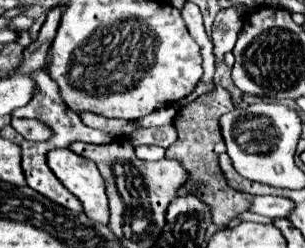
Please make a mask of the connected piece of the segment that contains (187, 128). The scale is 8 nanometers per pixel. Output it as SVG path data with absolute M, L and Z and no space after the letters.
M213 87L209 93L197 97L195 101L191 101L189 105L181 107L177 117L175 117L175 127L179 133L179 139L167 149L169 159L177 159L185 163L185 169L189 171L189 183L185 185L185 189L179 191L181 193L189 193L195 191L195 185L203 185L197 195L211 205L213 211L213 223L219 227L225 227L233 217L237 217L239 213L247 211L249 205L253 203L253 195L251 193L243 193L243 191L235 191L227 185L221 169L219 169L219 155L225 153L225 141L221 137L221 127L219 127L219 119L223 113L229 113L233 109L233 101L229 91L225 91L223 87Z

